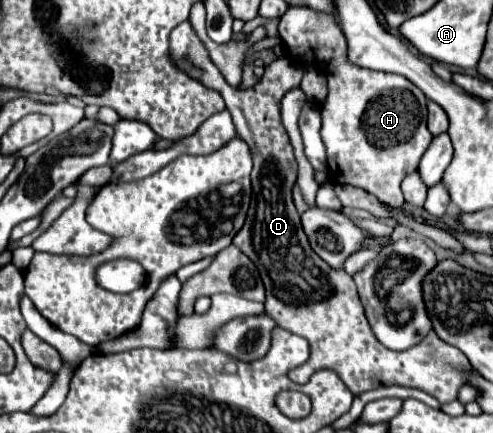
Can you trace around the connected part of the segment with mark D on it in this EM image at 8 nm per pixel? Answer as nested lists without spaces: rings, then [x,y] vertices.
[[[190,21],[180,23],[170,35],[170,59],[188,77],[216,89],[226,101],[226,109],[232,113],[238,135],[250,145],[254,159],[252,169],[252,203],[248,217],[240,233],[234,237],[234,245],[246,253],[260,271],[262,283],[266,287],[266,313],[276,319],[276,323],[310,341],[310,359],[292,369],[288,375],[294,383],[306,383],[310,375],[318,369],[334,369],[340,379],[348,385],[354,395],[376,389],[380,385],[402,385],[416,387],[434,395],[440,403],[450,403],[458,399],[458,391],[468,383],[472,365],[456,347],[440,341],[436,333],[414,345],[408,351],[392,351],[380,341],[376,341],[366,317],[360,297],[356,293],[354,279],[342,269],[336,273],[332,267],[324,265],[320,257],[308,245],[306,233],[302,231],[300,215],[294,207],[292,187],[298,177],[298,163],[294,149],[290,145],[288,133],[280,121],[280,99],[284,93],[300,85],[302,65],[290,57],[280,57],[270,63],[262,79],[242,91],[230,87],[216,65],[210,61],[206,47],[196,37]]]

